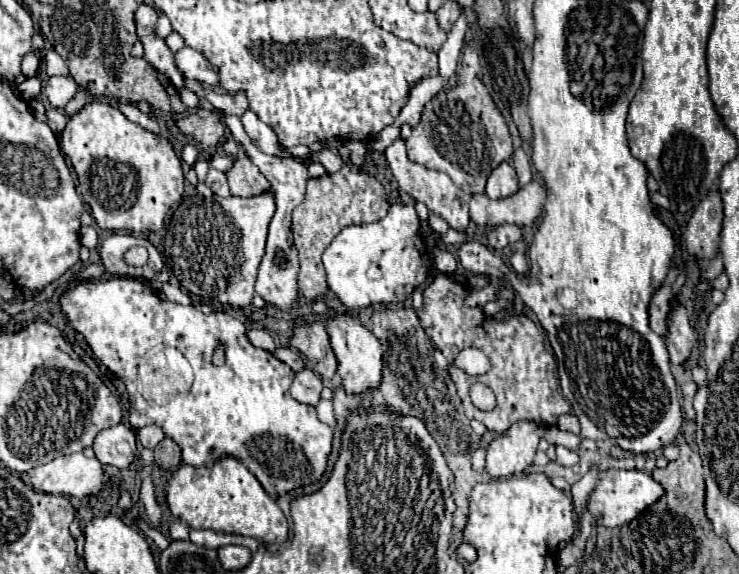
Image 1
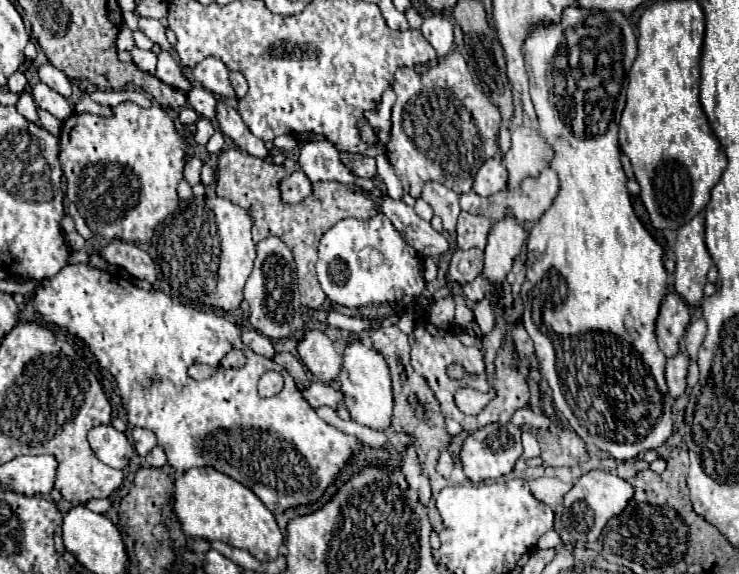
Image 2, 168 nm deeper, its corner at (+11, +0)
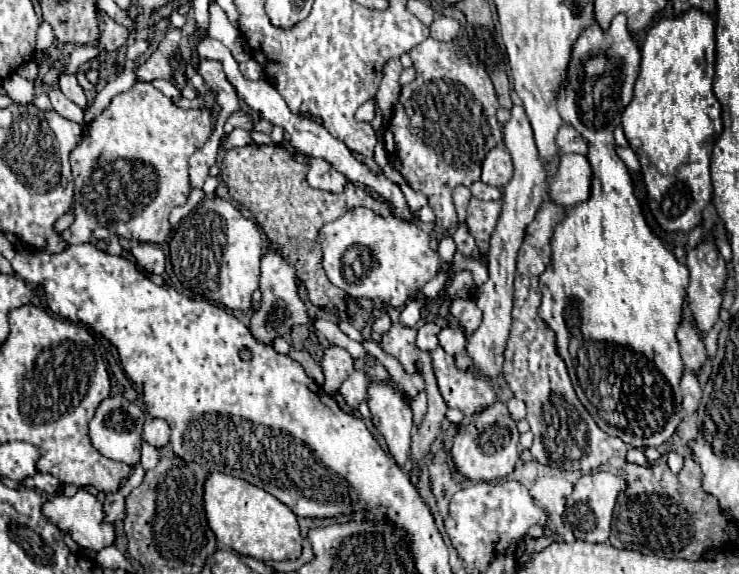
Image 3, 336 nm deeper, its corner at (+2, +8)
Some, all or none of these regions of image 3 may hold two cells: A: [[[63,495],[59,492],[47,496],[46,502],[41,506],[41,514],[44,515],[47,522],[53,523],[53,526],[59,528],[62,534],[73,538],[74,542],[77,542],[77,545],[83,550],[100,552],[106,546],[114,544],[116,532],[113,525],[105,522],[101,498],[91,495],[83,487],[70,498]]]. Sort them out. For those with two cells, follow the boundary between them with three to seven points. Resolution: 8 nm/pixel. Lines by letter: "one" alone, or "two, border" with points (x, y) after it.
A: one

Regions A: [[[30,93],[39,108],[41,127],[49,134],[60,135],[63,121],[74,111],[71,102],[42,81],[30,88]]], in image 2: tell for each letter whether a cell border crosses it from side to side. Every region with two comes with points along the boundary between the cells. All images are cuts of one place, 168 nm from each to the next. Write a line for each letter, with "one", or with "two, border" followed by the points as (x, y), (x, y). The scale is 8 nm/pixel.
A: two, border (39, 109), (45, 109), (63, 120)

